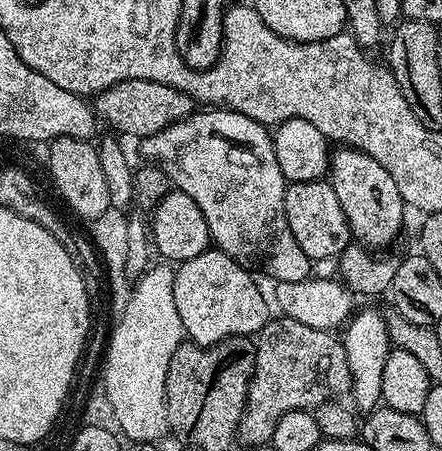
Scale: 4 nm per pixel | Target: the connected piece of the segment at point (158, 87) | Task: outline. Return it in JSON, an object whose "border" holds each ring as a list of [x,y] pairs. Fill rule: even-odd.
{"border":[[[129,79],[98,94],[94,98],[93,108],[102,120],[104,117],[113,128],[120,129],[115,131],[142,139],[183,121],[196,112],[197,105],[189,95],[185,95],[185,91],[177,91],[177,87],[165,87],[165,83],[153,83],[149,79]]]}

